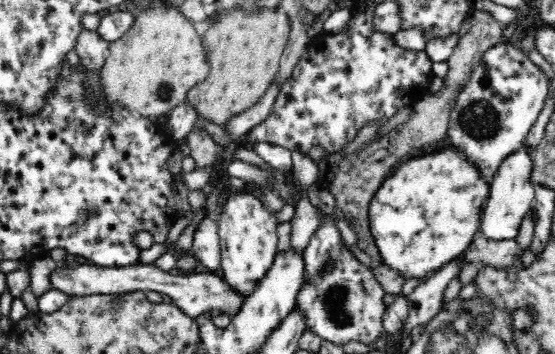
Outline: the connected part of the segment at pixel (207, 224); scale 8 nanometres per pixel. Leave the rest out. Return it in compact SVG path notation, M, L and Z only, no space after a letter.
M206 216L194 229L193 247L189 252L197 261L214 273L221 268L221 246L218 224L212 216Z

